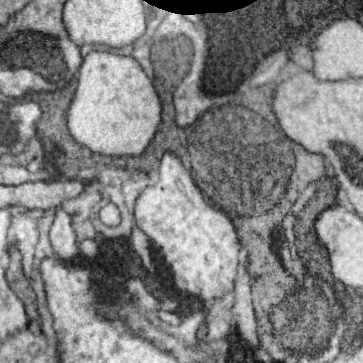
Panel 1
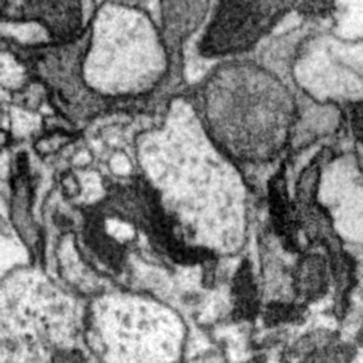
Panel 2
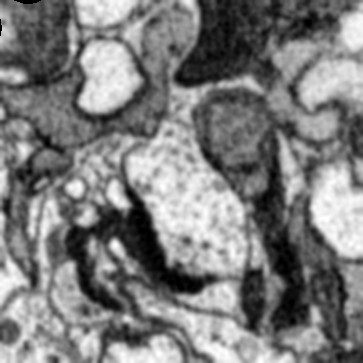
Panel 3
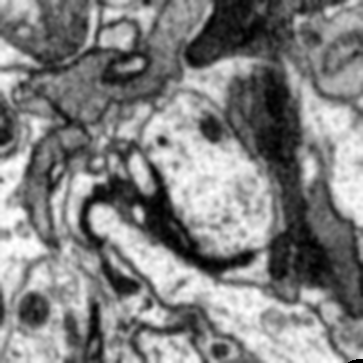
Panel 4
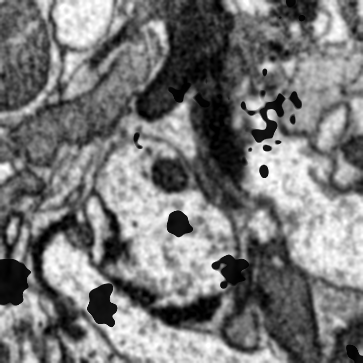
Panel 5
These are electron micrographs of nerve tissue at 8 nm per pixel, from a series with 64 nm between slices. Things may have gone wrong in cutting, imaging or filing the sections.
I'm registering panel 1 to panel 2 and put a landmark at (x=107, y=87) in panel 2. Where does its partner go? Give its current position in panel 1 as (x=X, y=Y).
(x=97, y=141)

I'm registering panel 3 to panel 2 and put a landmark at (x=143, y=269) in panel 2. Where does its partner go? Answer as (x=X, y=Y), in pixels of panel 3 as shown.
(x=145, y=296)

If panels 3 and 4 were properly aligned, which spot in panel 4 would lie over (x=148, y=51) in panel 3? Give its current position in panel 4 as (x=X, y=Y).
(x=165, y=25)

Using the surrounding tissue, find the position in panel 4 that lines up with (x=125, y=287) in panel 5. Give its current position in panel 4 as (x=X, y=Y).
(x=167, y=242)

